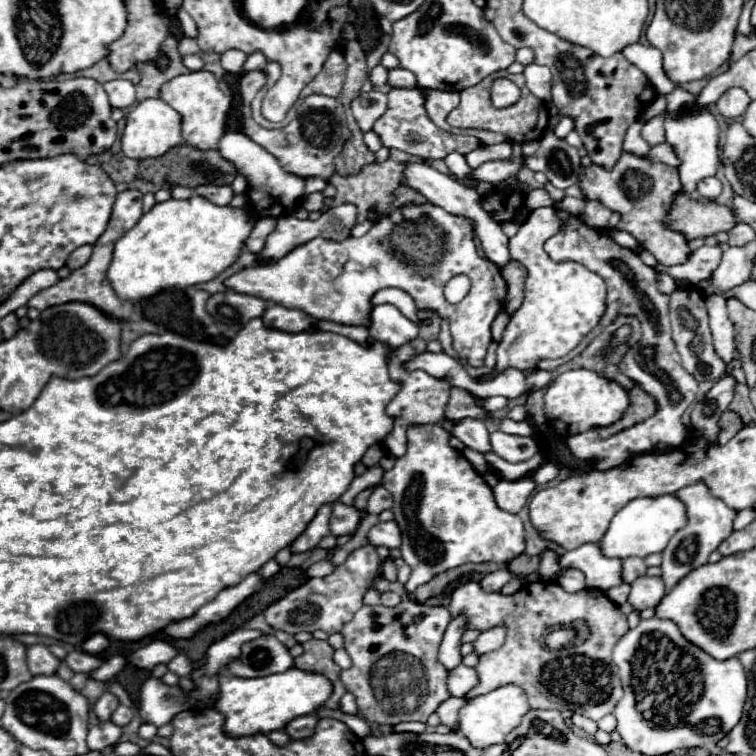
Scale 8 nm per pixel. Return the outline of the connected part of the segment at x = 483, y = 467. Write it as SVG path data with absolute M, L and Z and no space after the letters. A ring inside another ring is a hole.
M464 448L464 450L462 450L462 454L470 460L470 464L472 464L480 474L484 474L484 472L488 470L488 462L486 462L486 460L484 460L484 456L482 456L482 454L478 454L476 450Z

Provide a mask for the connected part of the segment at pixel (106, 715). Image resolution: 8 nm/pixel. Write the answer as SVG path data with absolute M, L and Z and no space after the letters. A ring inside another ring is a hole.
M104 692L104 694L98 698L98 702L94 704L94 712L96 712L96 716L98 716L100 720L110 720L112 712L116 710L116 706L118 706L118 698L116 698L114 694L110 694L110 692Z

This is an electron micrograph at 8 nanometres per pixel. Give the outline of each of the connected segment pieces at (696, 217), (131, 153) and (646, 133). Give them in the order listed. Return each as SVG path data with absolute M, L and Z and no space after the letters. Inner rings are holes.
M678 194L666 216L666 226L684 234L686 240L696 240L730 230L734 226L734 214L716 202L692 200L686 194Z
M150 98L140 104L126 116L126 128L122 134L122 152L128 158L144 160L144 158L156 158L168 152L172 146L182 144L182 128L180 128L180 114L168 106L160 98Z
M664 114L648 120L642 126L642 138L648 144L660 144L660 142L664 142Z

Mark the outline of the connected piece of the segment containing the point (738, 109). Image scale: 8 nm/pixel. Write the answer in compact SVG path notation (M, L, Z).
M730 88L728 92L724 92L720 96L720 100L716 102L716 108L724 118L734 120L734 118L740 118L746 112L748 104L750 104L750 98L742 88Z

